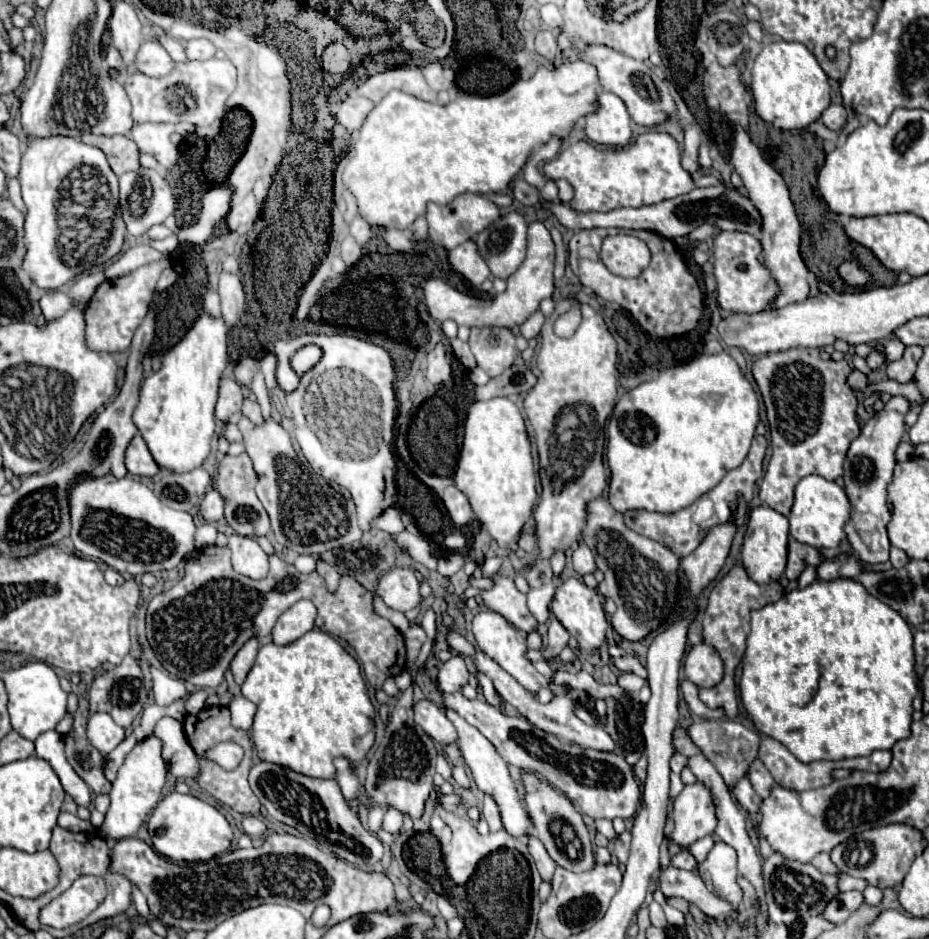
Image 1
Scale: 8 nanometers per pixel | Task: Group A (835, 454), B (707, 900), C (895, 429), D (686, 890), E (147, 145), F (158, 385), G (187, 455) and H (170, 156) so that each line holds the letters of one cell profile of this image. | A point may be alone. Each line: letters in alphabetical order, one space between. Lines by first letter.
A
B D
C
E H
F G

